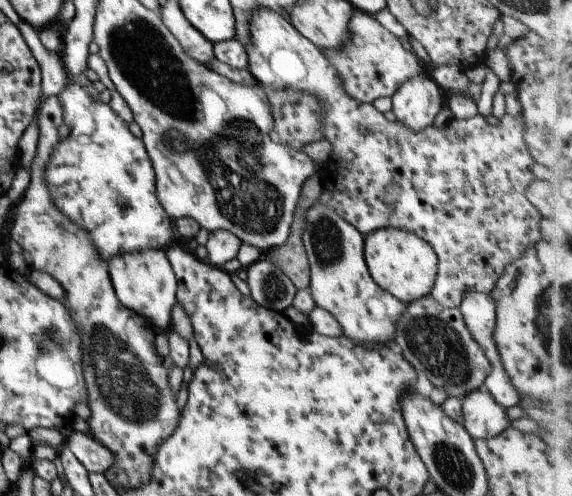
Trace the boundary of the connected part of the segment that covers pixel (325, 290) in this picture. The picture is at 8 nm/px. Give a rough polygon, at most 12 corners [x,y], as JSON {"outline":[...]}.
{"outline":[[317,200],[302,241],[317,307],[357,344],[393,343],[406,304],[364,236]]}

